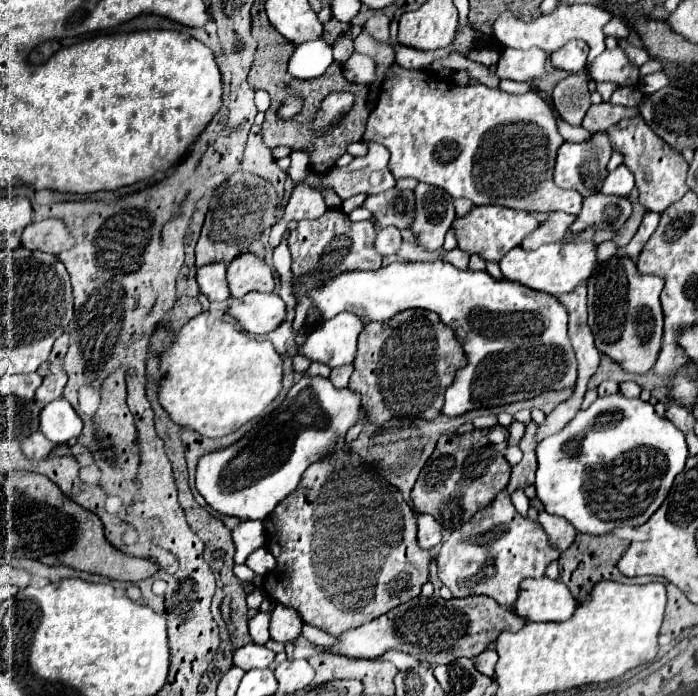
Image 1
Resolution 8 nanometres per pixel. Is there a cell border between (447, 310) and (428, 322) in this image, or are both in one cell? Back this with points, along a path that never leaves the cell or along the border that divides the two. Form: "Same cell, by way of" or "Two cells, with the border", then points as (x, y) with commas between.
Two cells, with the border (389, 321), (394, 315), (406, 309), (416, 308), (433, 311), (438, 314), (438, 317), (448, 327), (454, 330), (457, 340), (459, 340), (463, 348)

